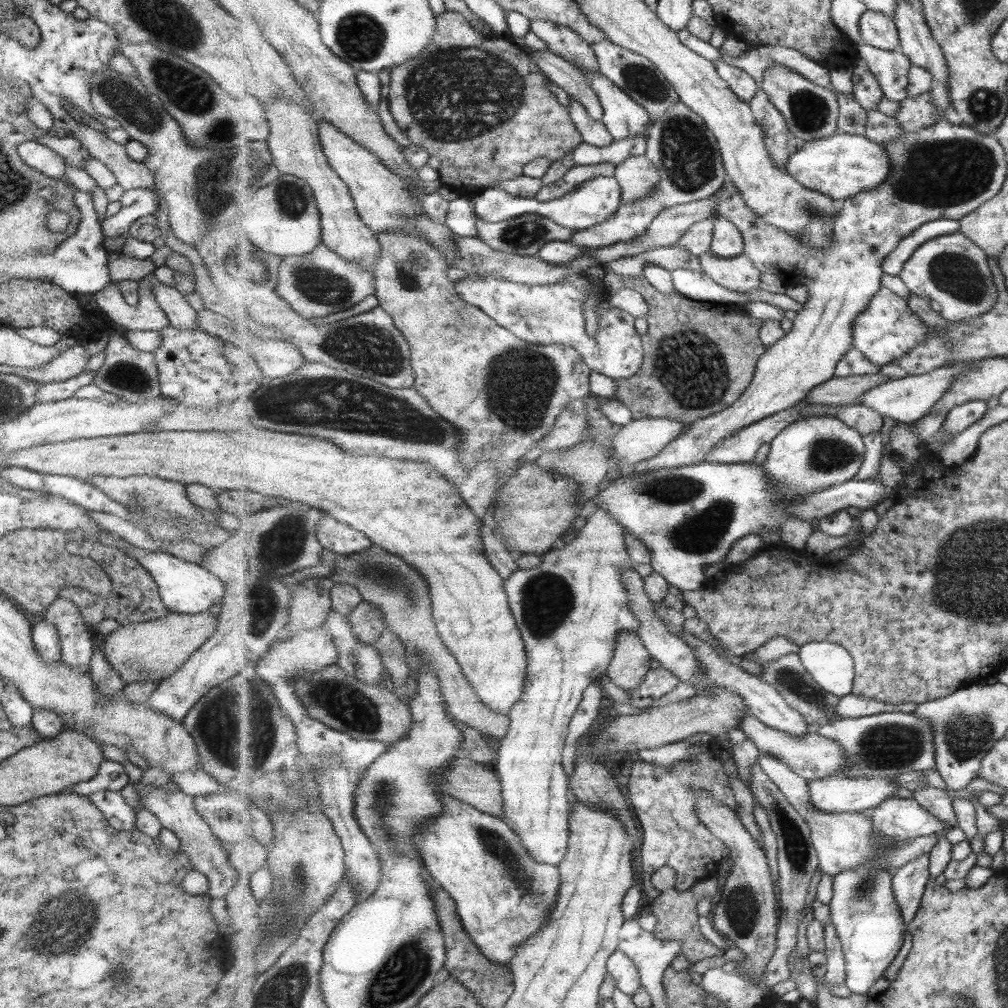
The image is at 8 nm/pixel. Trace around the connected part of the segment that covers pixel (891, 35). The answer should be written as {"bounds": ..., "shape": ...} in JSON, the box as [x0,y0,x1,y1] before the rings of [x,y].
{"bounds":[860,9,900,50],"shape":[[[867,9],[860,18],[860,33],[863,42],[883,50],[896,50],[900,46],[898,26],[883,12]]]}

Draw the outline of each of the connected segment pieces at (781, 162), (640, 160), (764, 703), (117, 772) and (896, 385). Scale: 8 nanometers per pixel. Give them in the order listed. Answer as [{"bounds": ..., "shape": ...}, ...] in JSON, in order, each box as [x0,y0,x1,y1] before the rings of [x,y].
[{"bounds":[750,88,806,168],"shape":[[[761,88],[750,102],[756,122],[765,132],[765,144],[769,154],[779,168],[788,168],[788,162],[798,150],[804,148],[806,141],[798,139],[785,120],[784,114],[771,102],[769,95]]]},{"bounds":[615,156,661,204],"shape":[[[632,156],[615,166],[615,177],[622,188],[622,202],[632,204],[656,190],[660,184],[661,169],[647,156]]]},{"bounds":[680,631,809,735],"shape":[[[685,631],[680,634],[680,637],[692,649],[696,650],[700,662],[708,670],[708,681],[718,684],[718,686],[724,686],[727,690],[742,696],[744,703],[748,706],[748,712],[756,716],[761,722],[792,735],[804,735],[809,732],[809,724],[805,717],[798,710],[789,706],[786,698],[772,684],[765,682],[761,677],[749,674],[747,670],[743,670],[737,664],[727,662],[713,650],[713,646],[709,642],[704,642],[701,638]]]},{"bounds":[66,759,128,796],"shape":[[[104,759],[98,764],[96,774],[89,780],[70,786],[66,792],[86,796],[91,791],[118,791],[128,783],[124,768],[118,763]]]},{"bounds":[857,365,963,423],"shape":[[[946,365],[941,369],[933,370],[925,375],[909,376],[902,379],[893,379],[885,384],[880,384],[875,389],[869,390],[859,401],[857,405],[873,408],[882,414],[903,423],[916,423],[921,420],[933,407],[937,406],[939,399],[943,399],[949,386],[953,381],[963,373],[963,365]]]}]

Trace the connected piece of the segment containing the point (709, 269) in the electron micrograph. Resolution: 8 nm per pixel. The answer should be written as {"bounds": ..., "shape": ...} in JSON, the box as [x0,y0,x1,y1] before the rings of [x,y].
{"bounds":[698,250,763,292],"shape":[[[708,250],[698,258],[704,272],[725,288],[735,292],[751,292],[760,288],[763,273],[745,253],[723,258]]]}

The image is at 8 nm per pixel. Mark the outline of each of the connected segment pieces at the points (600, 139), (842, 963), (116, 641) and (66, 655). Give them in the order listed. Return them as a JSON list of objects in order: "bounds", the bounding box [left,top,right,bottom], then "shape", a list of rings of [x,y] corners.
[{"bounds":[570,96,614,146],"shape":[[[570,96],[570,110],[573,123],[576,128],[583,135],[584,142],[592,144],[593,146],[609,146],[614,143],[614,136],[611,136],[605,124],[601,121],[595,120],[583,103],[579,102],[574,96]]]},{"bounds":[824,923,846,987],"shape":[[[827,923],[824,927],[826,934],[827,952],[824,954],[828,959],[828,971],[825,981],[827,986],[838,987],[845,985],[846,982],[846,957],[842,950],[842,944],[839,940],[840,936],[837,934],[836,926],[832,923]]]},{"bounds":[100,611,216,685],"shape":[[[205,611],[193,615],[170,613],[150,621],[119,625],[105,635],[100,651],[126,685],[158,682],[173,674],[201,646],[213,632],[215,623],[216,618]]]},{"bounds":[36,597,94,672],"shape":[[[57,597],[45,613],[36,617],[50,622],[56,628],[60,642],[60,661],[69,668],[88,672],[89,661],[94,649],[91,647],[91,631],[81,620],[79,611],[71,601]]]}]

